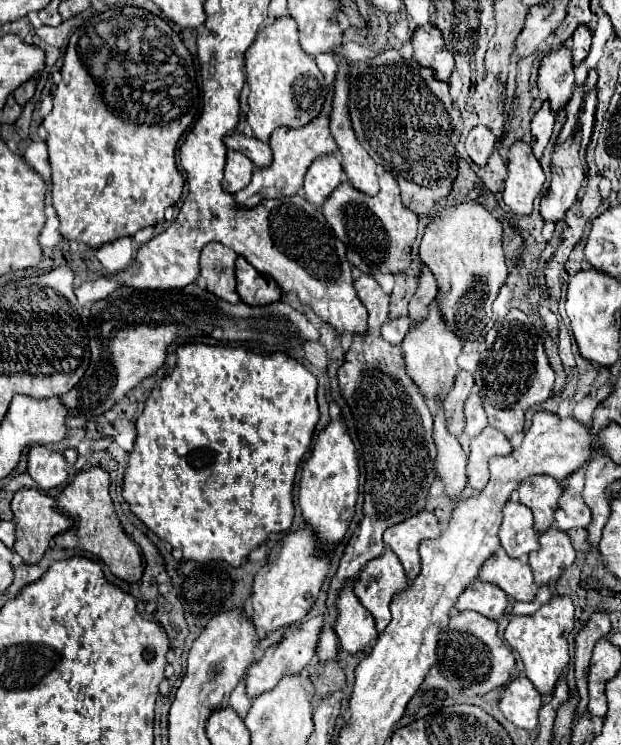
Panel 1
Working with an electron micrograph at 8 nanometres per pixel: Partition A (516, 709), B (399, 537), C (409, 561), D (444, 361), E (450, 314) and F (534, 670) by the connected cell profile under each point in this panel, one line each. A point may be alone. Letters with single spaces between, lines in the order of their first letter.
A
B C
D
E
F

